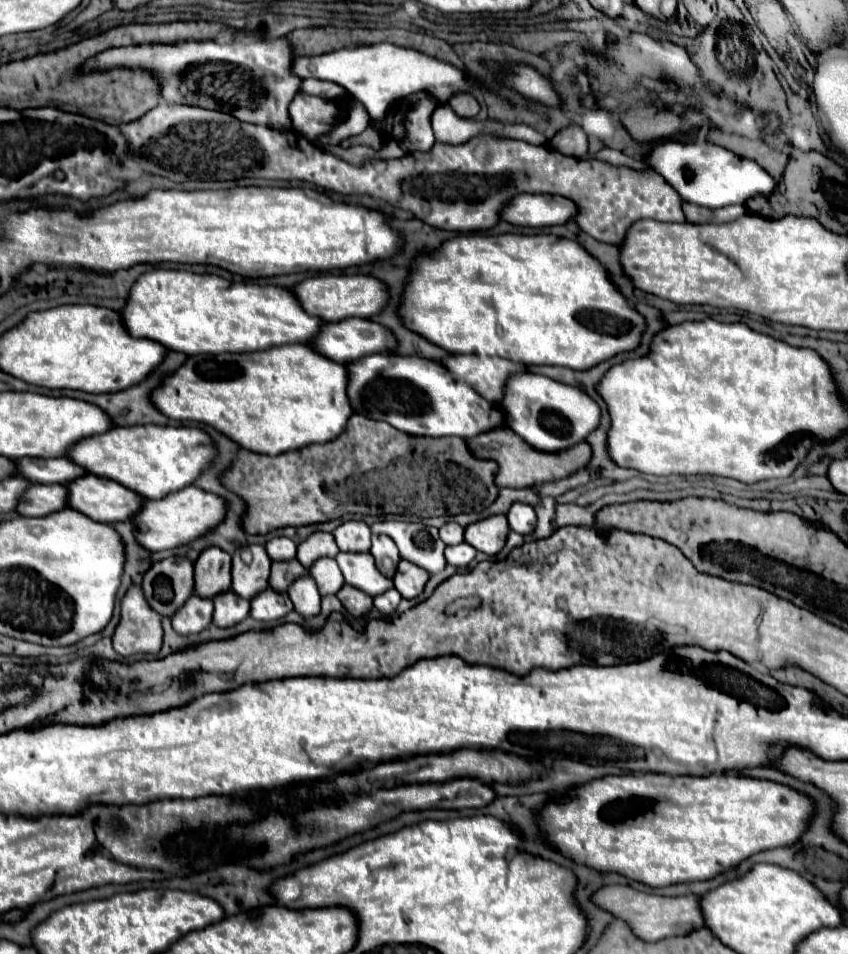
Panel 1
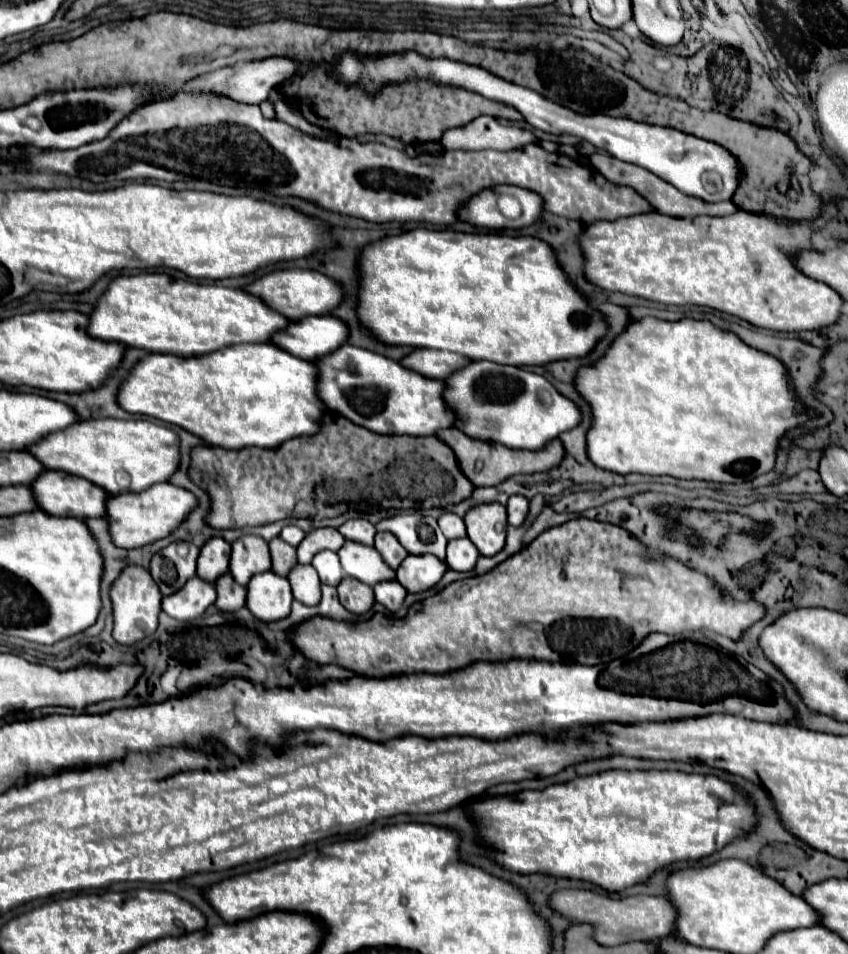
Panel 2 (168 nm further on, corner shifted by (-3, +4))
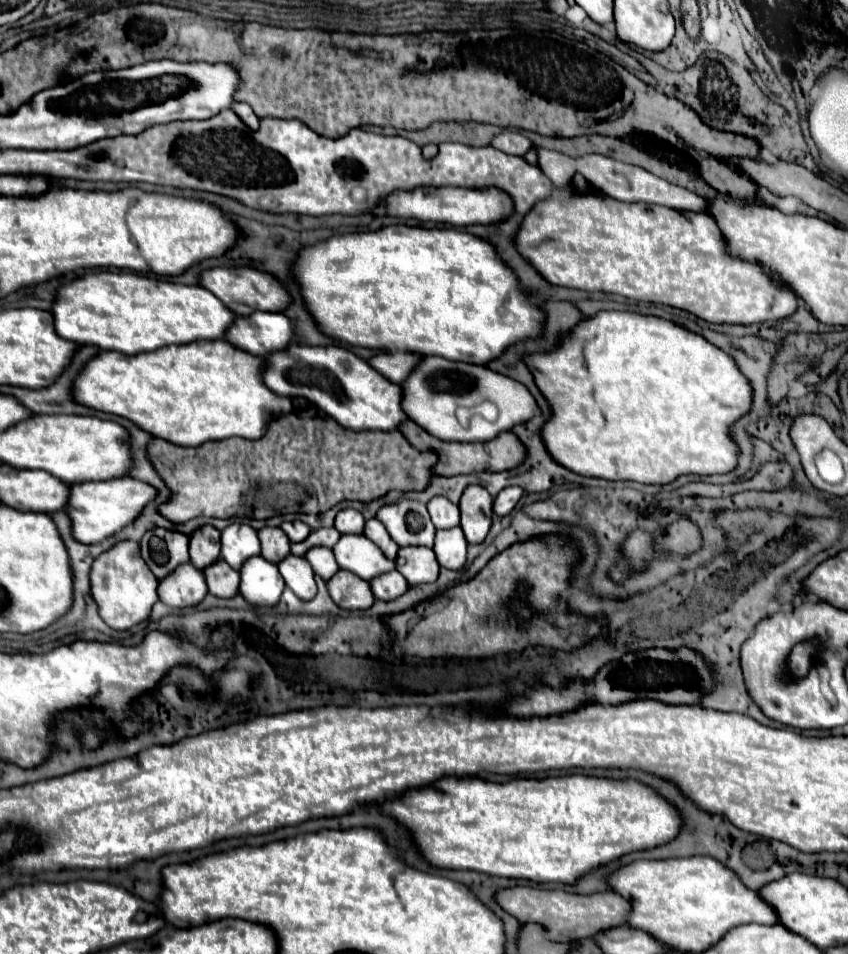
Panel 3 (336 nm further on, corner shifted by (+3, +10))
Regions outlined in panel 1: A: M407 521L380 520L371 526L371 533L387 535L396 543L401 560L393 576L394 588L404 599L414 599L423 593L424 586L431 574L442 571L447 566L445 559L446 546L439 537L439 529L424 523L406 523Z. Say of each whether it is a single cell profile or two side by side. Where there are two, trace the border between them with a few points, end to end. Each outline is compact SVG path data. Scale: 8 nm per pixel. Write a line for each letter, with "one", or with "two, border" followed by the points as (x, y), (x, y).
A: two, border (401, 559), (405, 558), (421, 566), (430, 574)

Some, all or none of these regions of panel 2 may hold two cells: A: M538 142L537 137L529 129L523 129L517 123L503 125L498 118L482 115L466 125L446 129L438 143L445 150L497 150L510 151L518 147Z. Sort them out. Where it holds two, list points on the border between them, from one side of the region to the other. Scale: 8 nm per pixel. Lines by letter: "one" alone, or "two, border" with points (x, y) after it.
A: one

